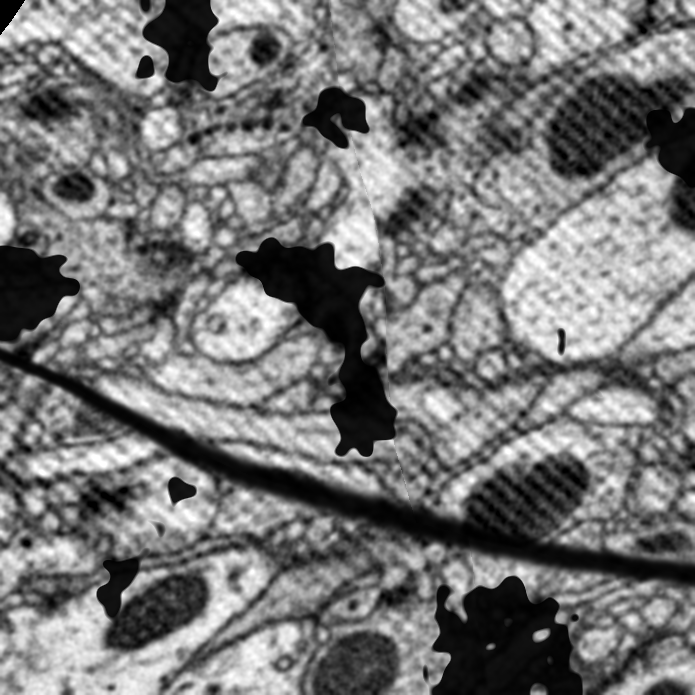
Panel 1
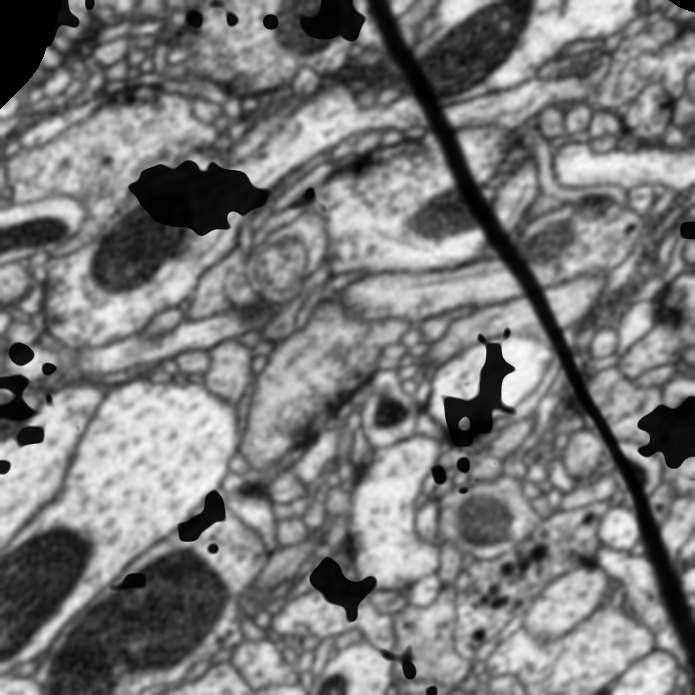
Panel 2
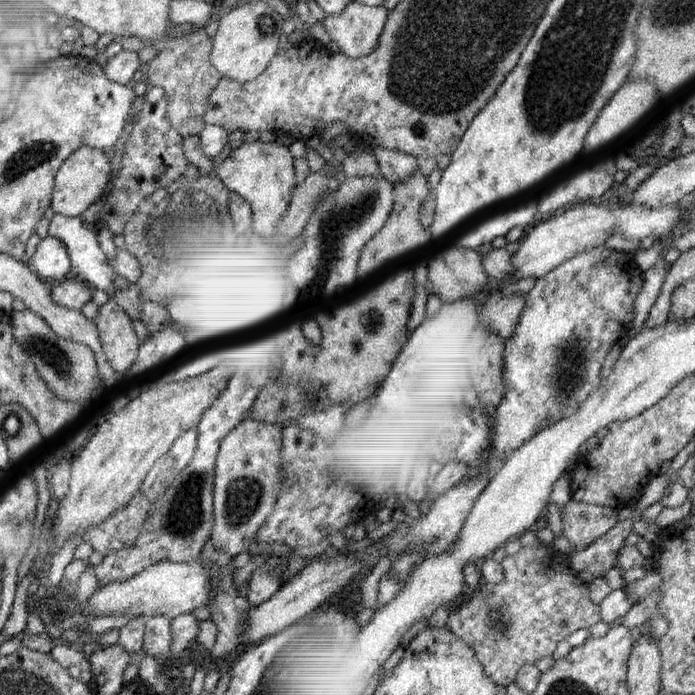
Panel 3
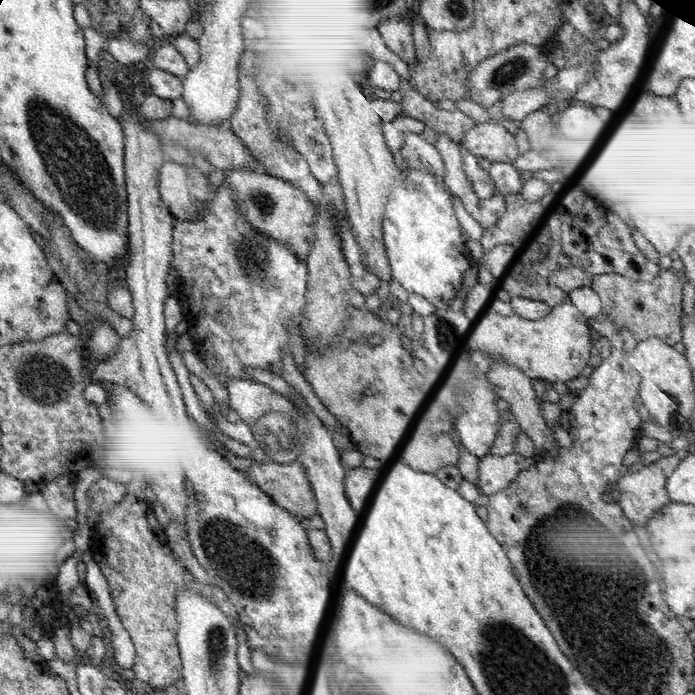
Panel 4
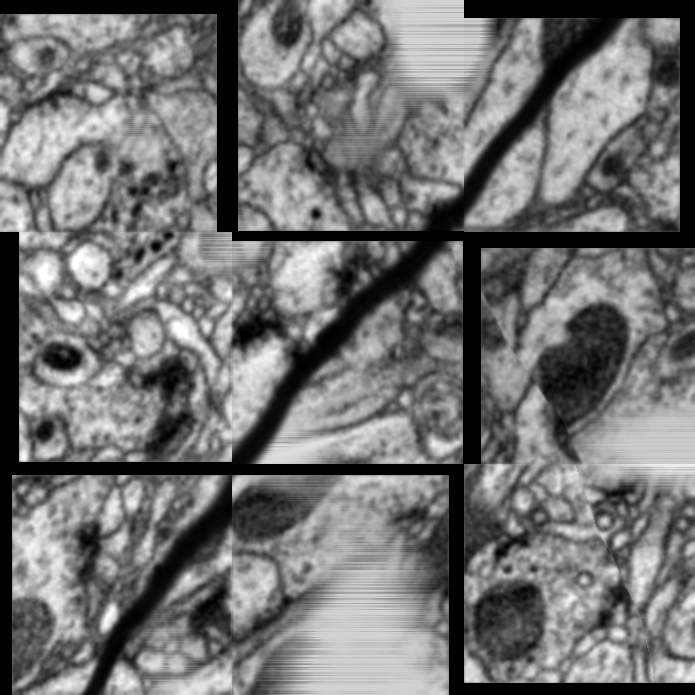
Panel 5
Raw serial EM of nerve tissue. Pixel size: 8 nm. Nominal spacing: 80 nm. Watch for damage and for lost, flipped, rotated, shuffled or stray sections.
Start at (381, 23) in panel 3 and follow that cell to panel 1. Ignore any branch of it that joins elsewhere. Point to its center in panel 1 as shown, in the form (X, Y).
(510, 41)

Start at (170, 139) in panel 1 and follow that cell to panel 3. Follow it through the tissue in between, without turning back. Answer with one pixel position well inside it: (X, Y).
(52, 261)

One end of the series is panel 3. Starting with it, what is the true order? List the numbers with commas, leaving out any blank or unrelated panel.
3, 4, 2, 5, 1

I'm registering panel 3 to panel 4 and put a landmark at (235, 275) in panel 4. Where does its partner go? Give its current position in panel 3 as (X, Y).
(318, 488)

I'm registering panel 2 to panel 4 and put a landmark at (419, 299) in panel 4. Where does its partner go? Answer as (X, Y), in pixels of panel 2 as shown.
(431, 384)

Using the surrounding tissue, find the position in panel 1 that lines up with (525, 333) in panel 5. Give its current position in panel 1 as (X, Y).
(490, 453)

